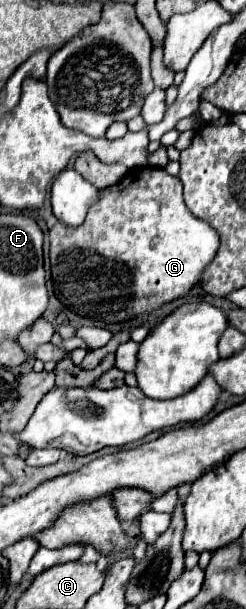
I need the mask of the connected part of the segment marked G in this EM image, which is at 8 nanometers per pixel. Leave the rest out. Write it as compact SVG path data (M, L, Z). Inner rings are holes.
M144 165L130 169L124 179L100 191L98 201L92 203L86 221L70 227L58 221L50 229L50 267L52 285L58 301L70 311L98 319L104 323L120 323L140 313L150 313L164 303L186 295L200 279L200 273L214 259L220 245L220 235L202 219L190 215L182 201L180 179L168 175L160 167Z

